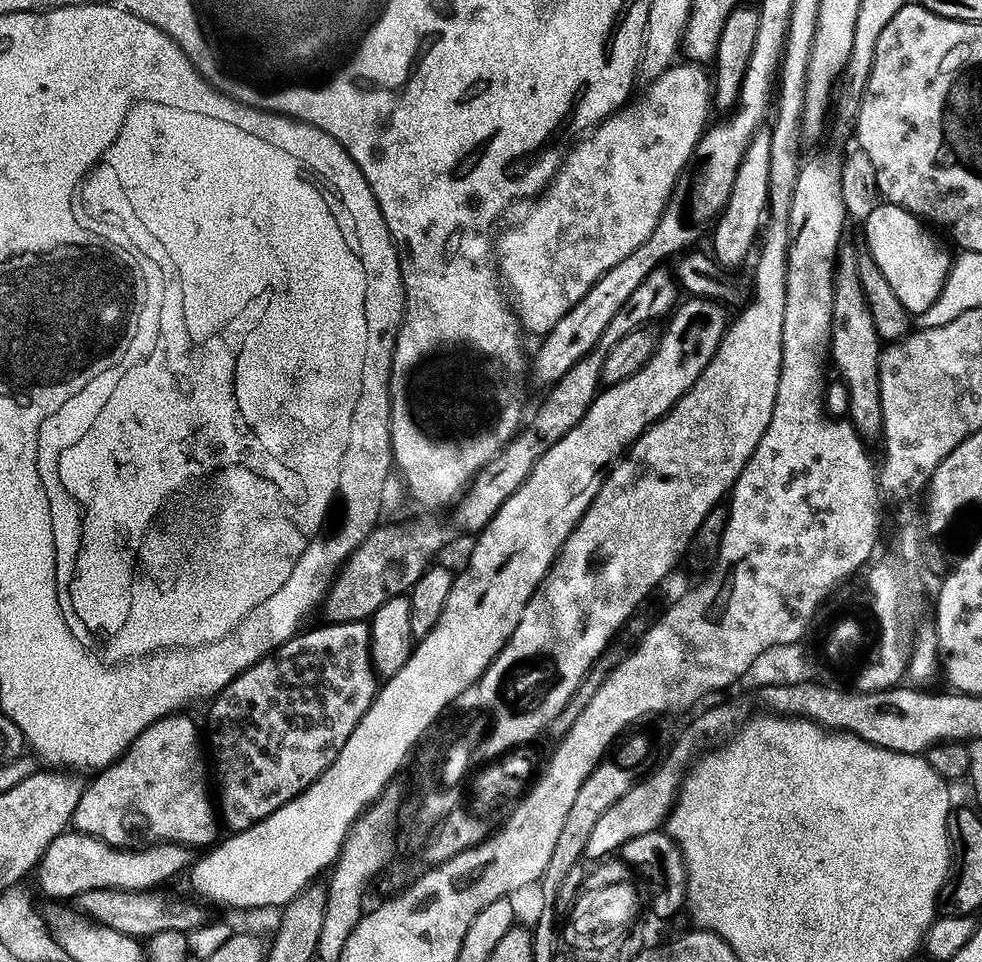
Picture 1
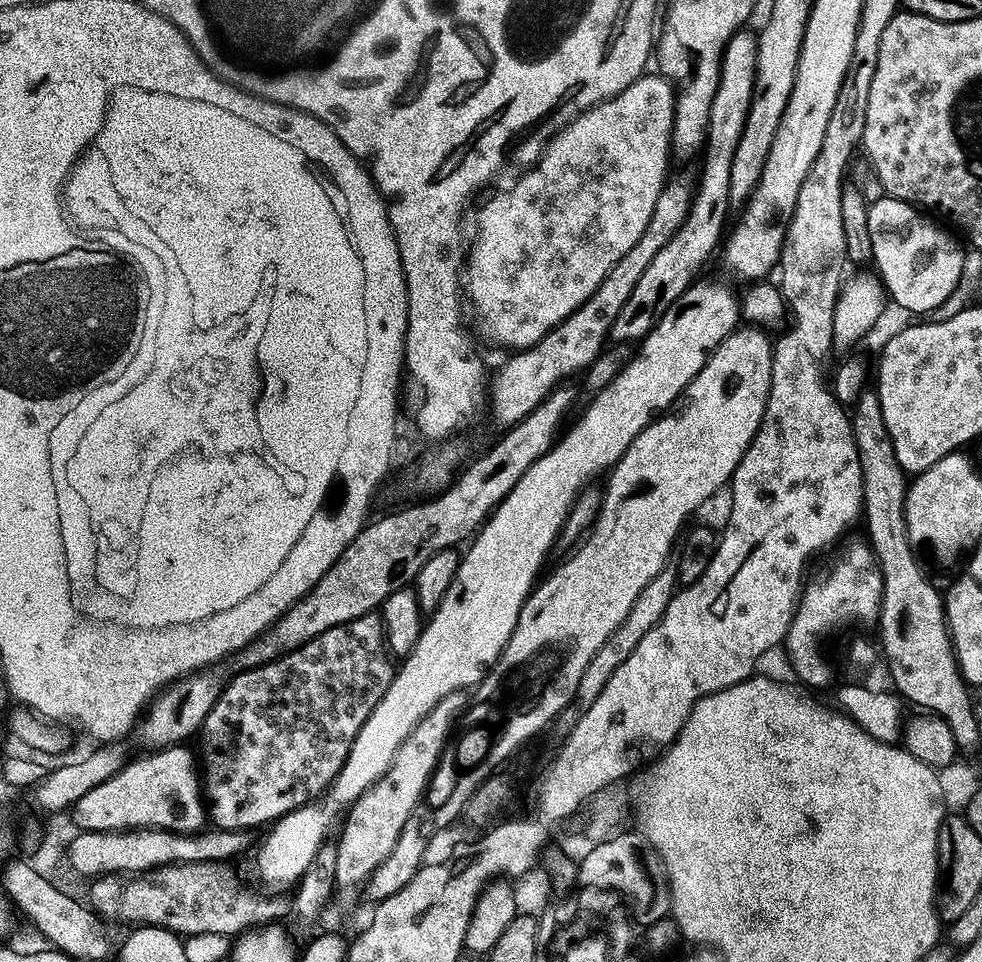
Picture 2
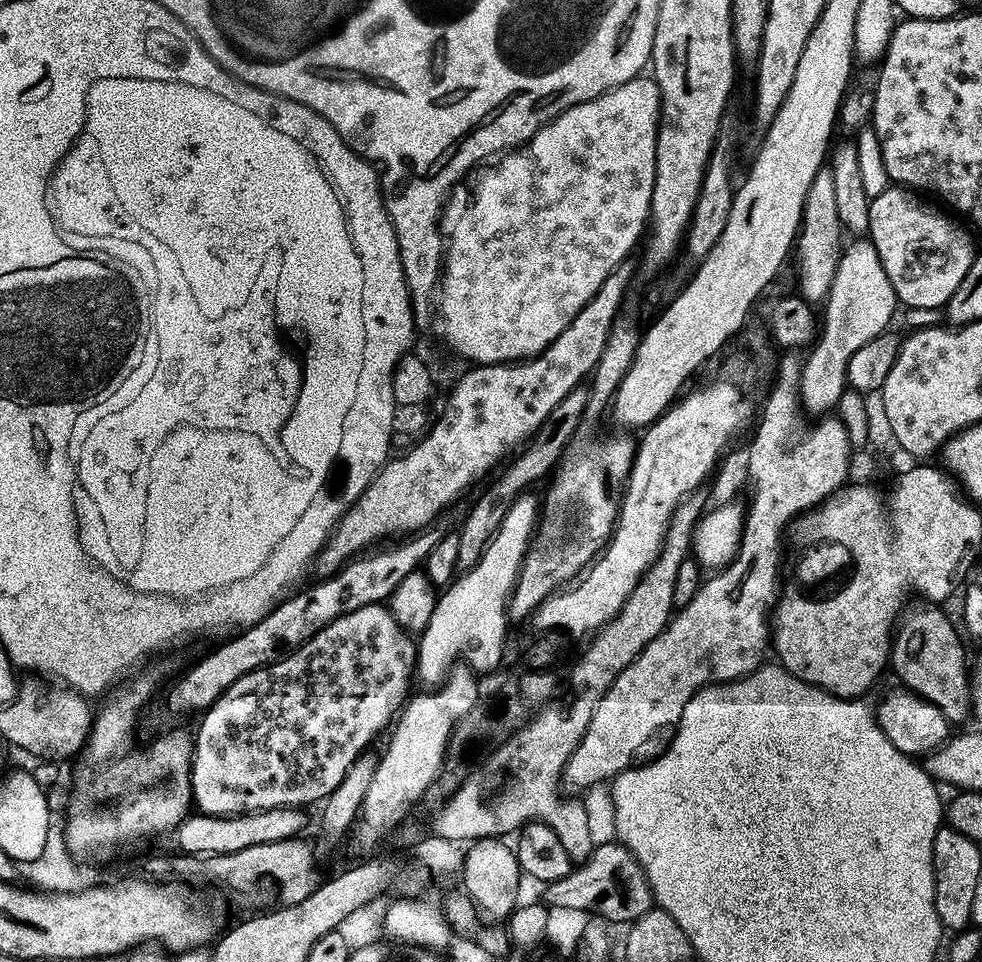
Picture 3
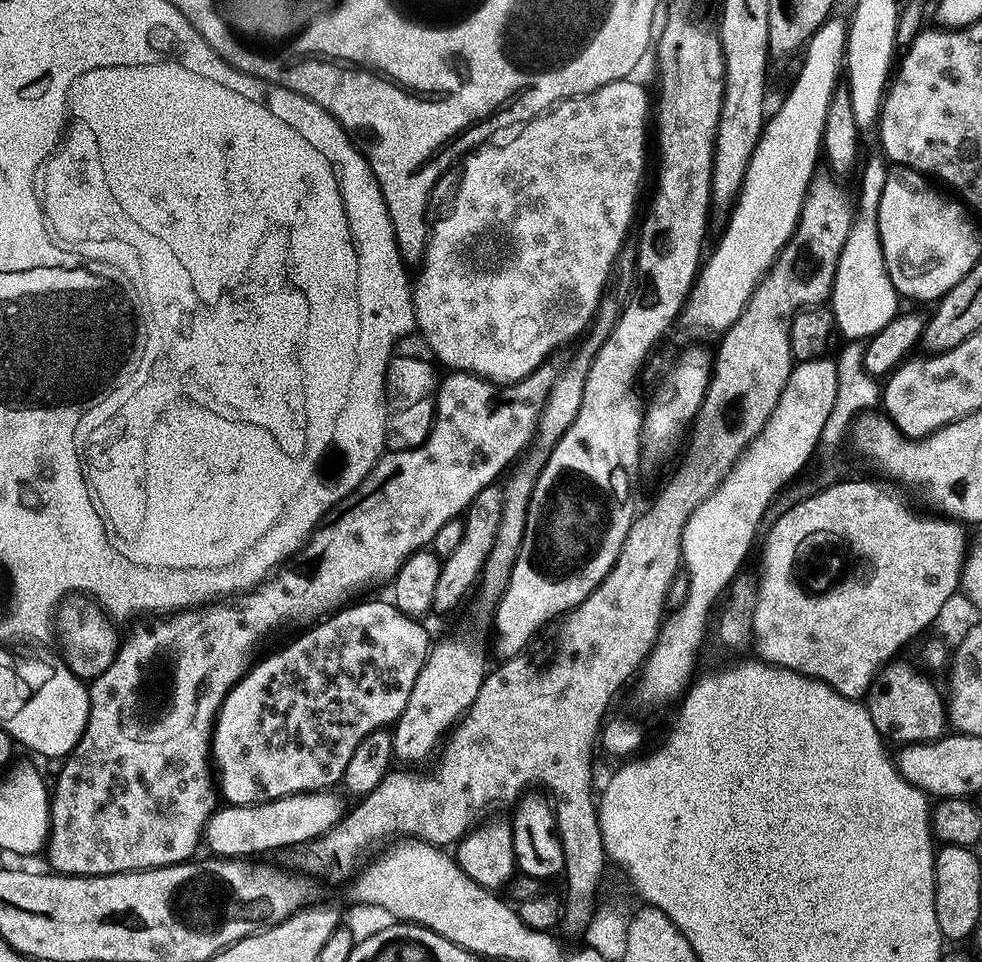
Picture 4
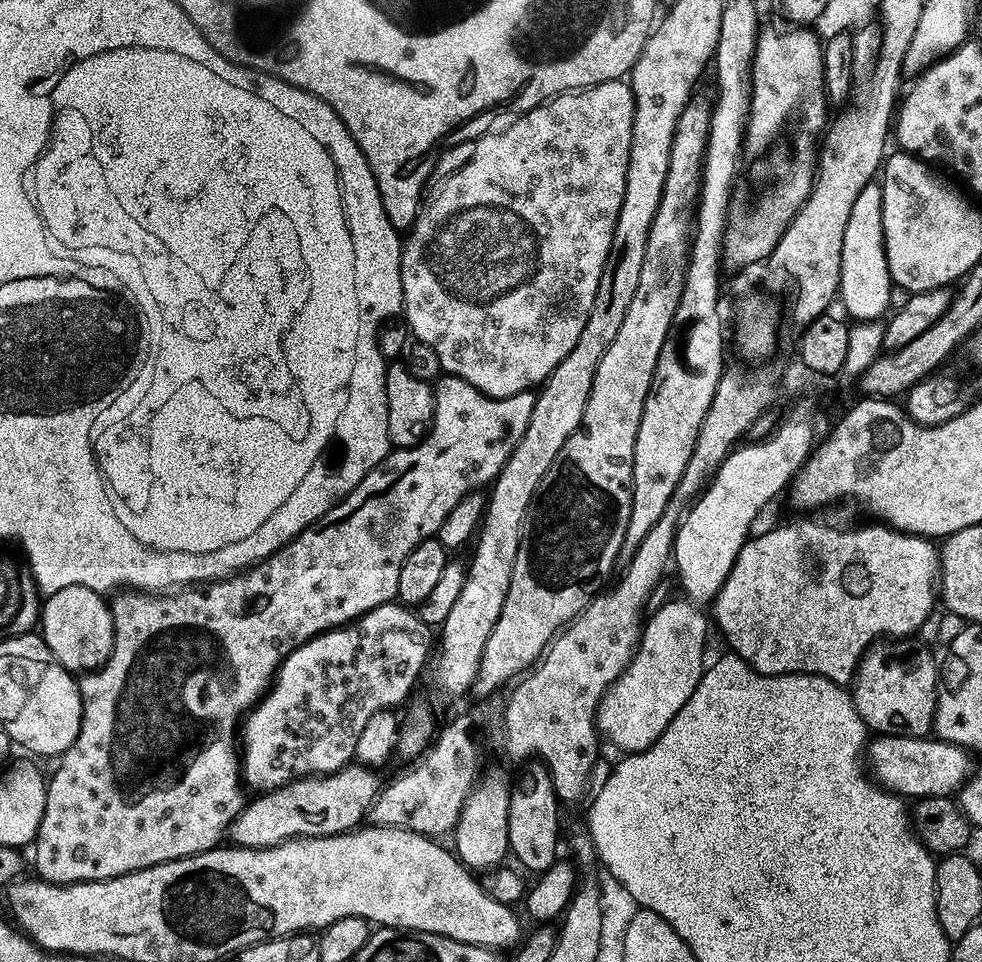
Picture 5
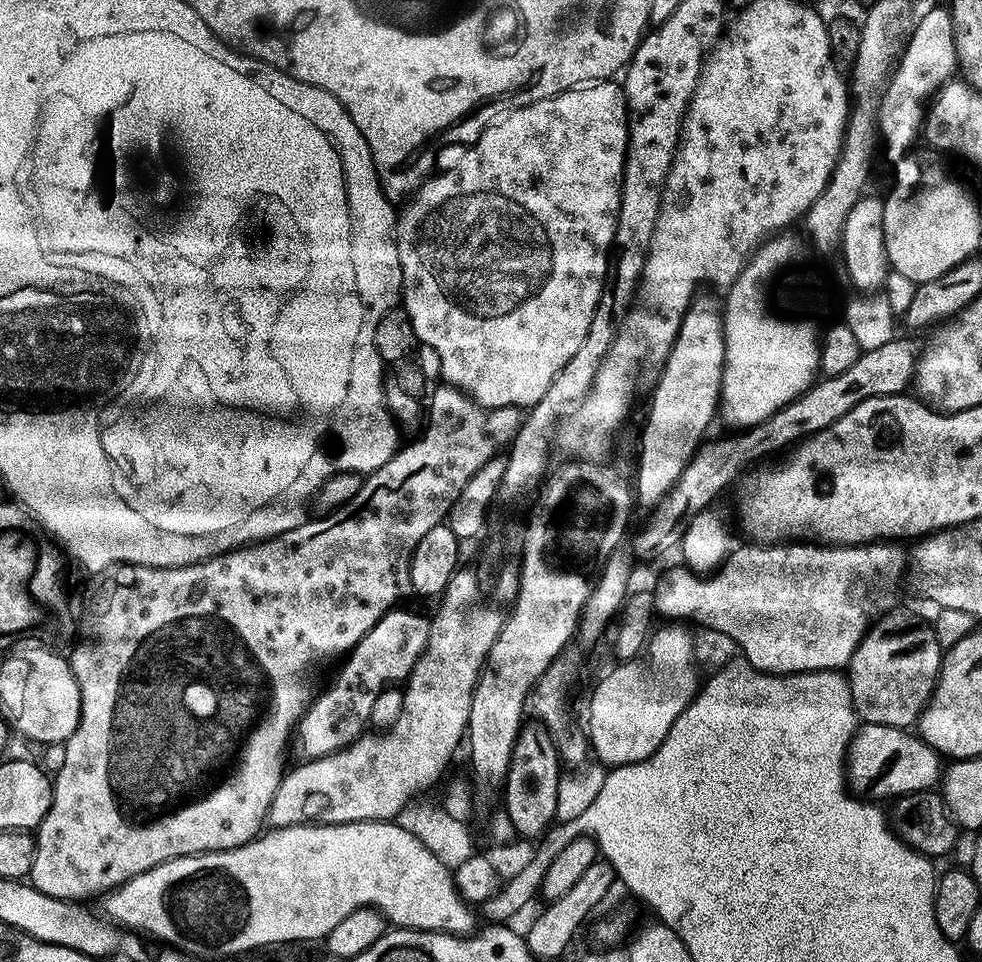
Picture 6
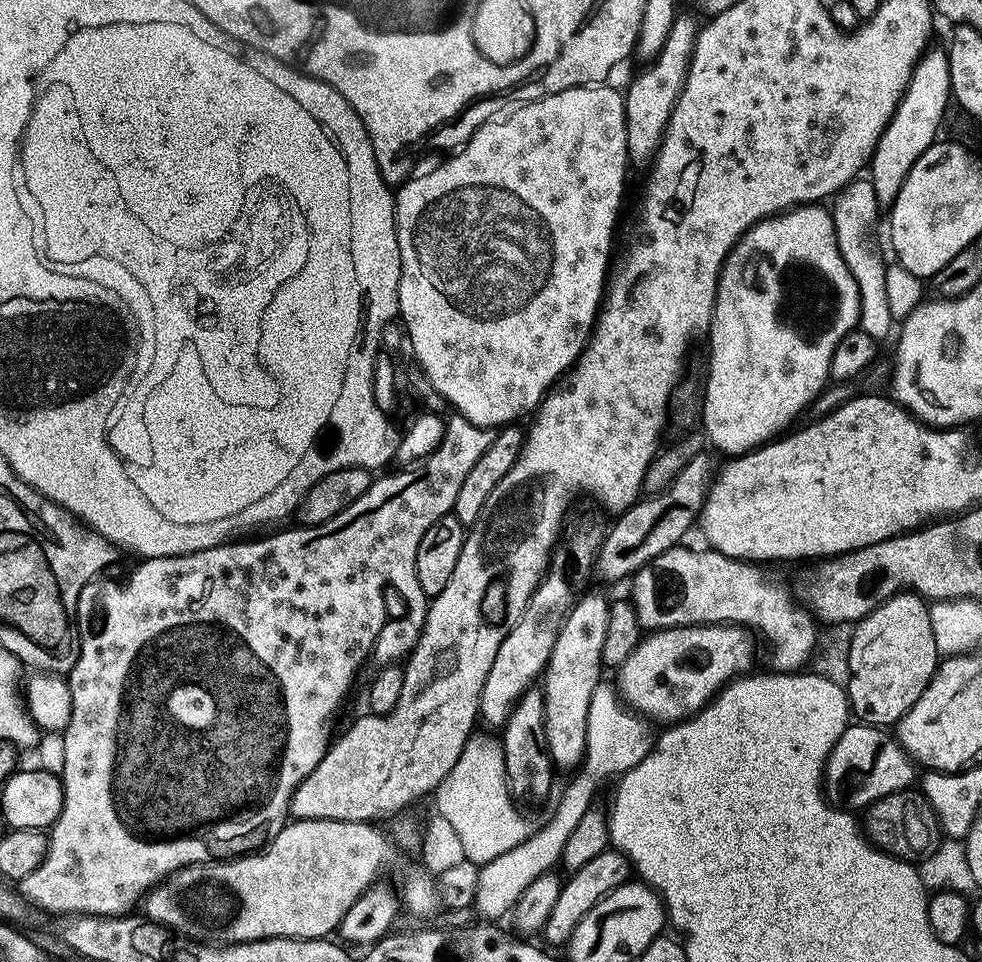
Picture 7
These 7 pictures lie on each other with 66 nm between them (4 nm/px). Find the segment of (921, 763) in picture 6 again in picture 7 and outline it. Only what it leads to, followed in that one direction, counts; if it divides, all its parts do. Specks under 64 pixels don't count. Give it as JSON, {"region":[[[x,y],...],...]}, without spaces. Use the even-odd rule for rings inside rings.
{"region":[[[849,723],[842,738],[838,738],[834,750],[828,755],[824,767],[823,789],[829,801],[839,802],[852,810],[864,810],[878,798],[886,798],[886,794],[913,787],[918,776],[917,765],[895,735],[888,733],[887,736],[884,732],[887,731],[875,724]]]}

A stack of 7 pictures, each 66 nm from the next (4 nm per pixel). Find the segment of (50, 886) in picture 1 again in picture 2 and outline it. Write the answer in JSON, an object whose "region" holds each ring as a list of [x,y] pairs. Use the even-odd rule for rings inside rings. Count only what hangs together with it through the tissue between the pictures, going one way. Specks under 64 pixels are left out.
{"region":[[[146,828],[123,832],[86,832],[80,830],[68,844],[66,864],[80,876],[95,878],[113,874],[139,874],[150,872],[167,864],[193,864],[194,862],[231,861],[231,856],[248,848],[247,831],[228,832],[216,828],[195,832],[173,832],[167,828]]]}

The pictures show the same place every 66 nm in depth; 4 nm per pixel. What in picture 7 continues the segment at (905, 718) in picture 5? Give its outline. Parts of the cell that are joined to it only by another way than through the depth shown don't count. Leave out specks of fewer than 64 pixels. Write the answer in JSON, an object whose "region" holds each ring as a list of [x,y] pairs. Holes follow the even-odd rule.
{"region":[[[911,590],[897,592],[859,621],[850,635],[846,691],[851,711],[865,724],[894,726],[922,698],[938,667],[929,601]]]}

